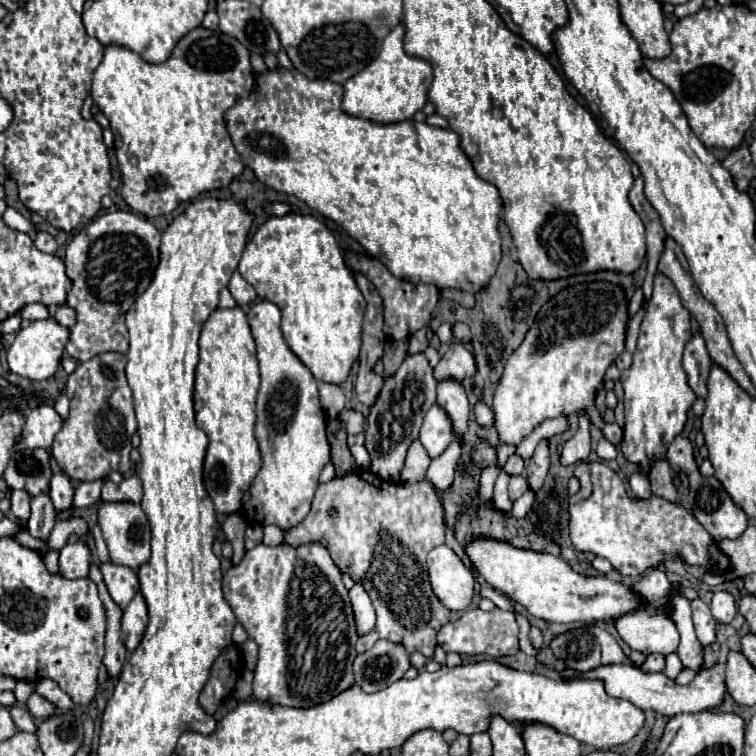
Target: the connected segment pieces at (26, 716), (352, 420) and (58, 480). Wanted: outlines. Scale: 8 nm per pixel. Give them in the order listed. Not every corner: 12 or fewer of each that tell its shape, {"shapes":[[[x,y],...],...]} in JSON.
{"shapes":[[[11,707],[19,731],[35,733],[35,721],[25,707]],[[345,409],[339,419],[347,433],[365,433],[365,417]],[[65,473],[51,479],[49,497],[57,513],[73,507],[73,487]]]}

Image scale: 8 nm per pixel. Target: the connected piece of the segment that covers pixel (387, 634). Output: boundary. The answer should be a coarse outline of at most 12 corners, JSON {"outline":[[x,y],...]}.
{"outline":[[361,469],[321,483],[285,545],[323,541],[377,611],[377,639],[433,655],[449,609],[427,483]]}

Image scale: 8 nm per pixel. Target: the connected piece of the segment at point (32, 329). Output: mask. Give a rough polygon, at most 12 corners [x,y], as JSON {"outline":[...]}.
{"outline":[[53,319],[21,329],[9,371],[31,381],[55,375],[69,329]]}

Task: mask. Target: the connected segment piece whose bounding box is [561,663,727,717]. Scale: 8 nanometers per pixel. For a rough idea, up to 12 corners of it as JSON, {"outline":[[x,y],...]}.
{"outline":[[633,665],[581,675],[611,697],[673,717],[723,703],[725,665],[699,669],[689,685]]}

